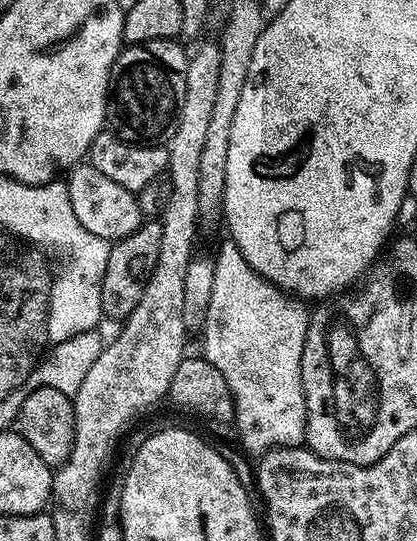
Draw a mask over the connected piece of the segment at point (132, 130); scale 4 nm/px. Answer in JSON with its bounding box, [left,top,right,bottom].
[105,39,190,146]

